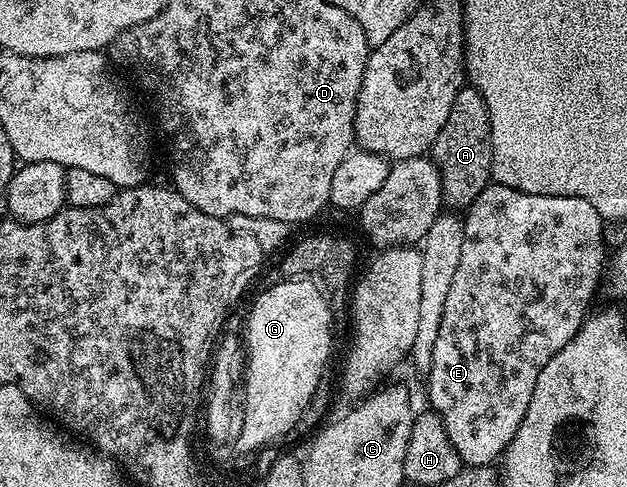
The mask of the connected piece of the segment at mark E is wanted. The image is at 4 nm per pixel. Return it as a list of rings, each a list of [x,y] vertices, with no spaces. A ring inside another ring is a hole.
[[[496,185],[485,186],[481,195],[477,195],[475,204],[466,210],[464,225],[464,242],[461,259],[458,260],[457,271],[454,272],[453,283],[450,284],[449,295],[446,296],[444,315],[441,317],[440,335],[434,344],[431,369],[426,372],[427,397],[431,400],[430,408],[438,413],[449,431],[449,441],[463,461],[469,465],[495,465],[506,453],[513,435],[517,435],[517,427],[521,427],[521,419],[525,419],[525,411],[529,411],[529,399],[533,399],[533,386],[537,383],[537,375],[541,375],[541,367],[577,335],[592,308],[591,300],[595,292],[601,289],[605,277],[605,266],[609,261],[607,241],[603,238],[605,222],[603,216],[593,207],[593,203],[585,203],[585,199],[576,197],[554,197],[553,195],[529,195],[525,191],[517,191],[513,187]]]

